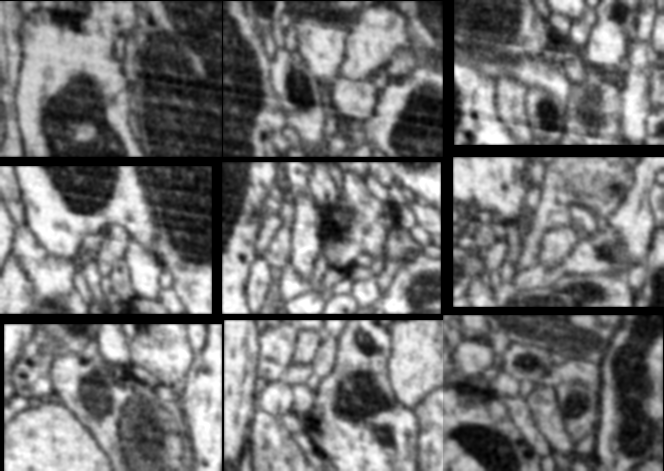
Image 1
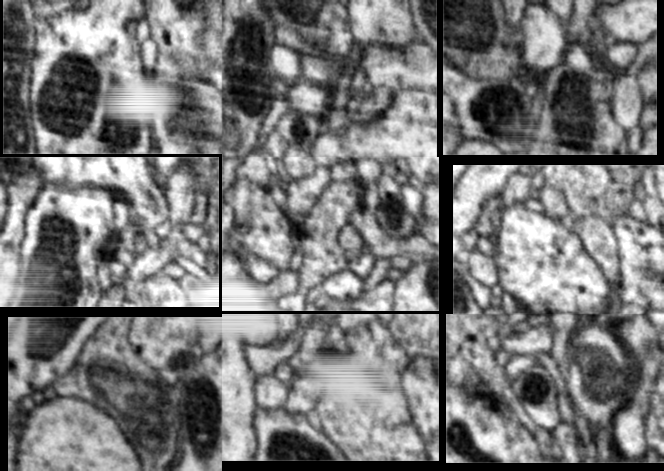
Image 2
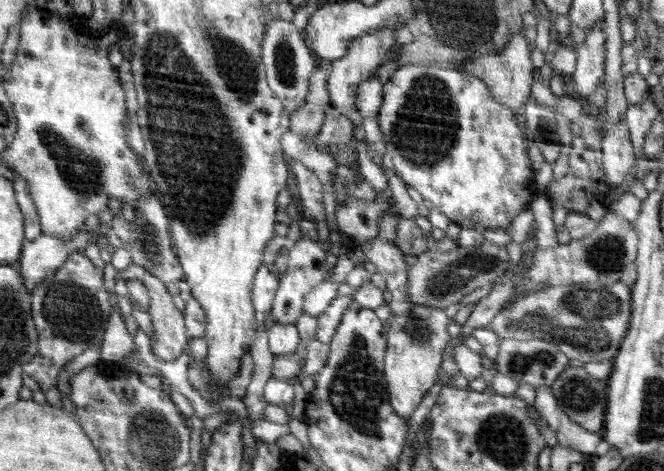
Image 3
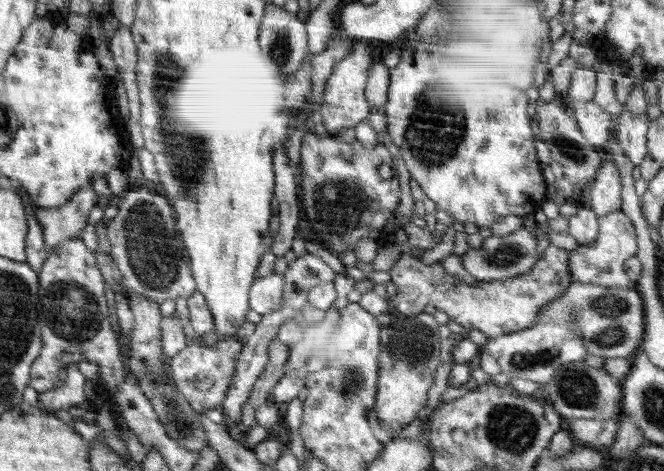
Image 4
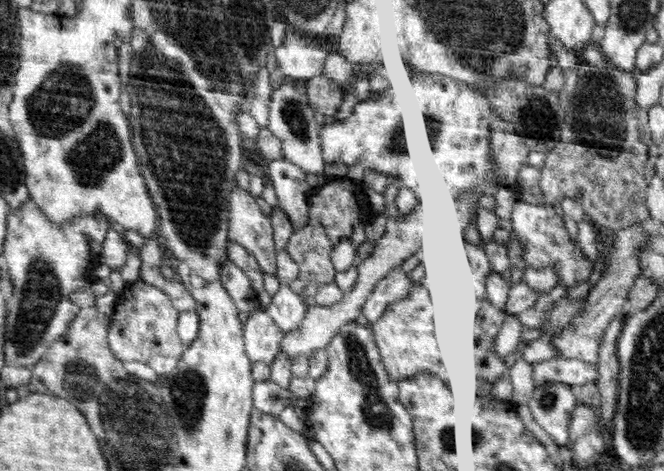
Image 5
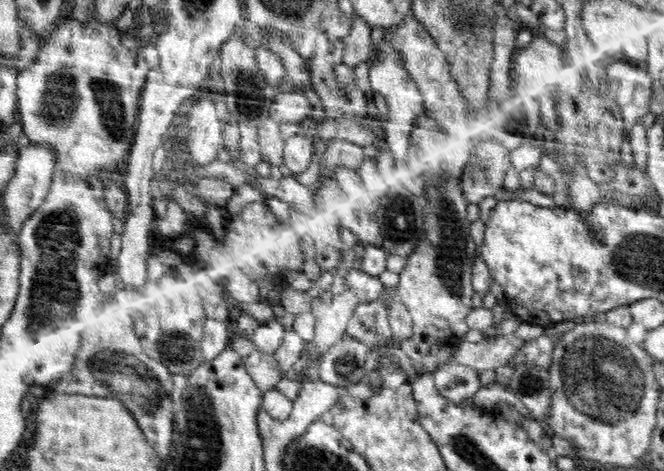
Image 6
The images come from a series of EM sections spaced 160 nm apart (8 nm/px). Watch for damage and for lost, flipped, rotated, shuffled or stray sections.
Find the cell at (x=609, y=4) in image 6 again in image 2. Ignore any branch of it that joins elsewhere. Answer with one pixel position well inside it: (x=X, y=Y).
(x=637, y=20)

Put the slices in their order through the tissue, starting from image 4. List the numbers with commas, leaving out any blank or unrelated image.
4, 3, 1, 5, 2, 6

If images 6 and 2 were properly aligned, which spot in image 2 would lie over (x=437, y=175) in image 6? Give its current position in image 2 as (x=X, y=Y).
(x=427, y=175)

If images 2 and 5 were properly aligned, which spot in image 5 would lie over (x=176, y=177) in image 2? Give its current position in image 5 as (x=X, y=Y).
(x=166, y=187)

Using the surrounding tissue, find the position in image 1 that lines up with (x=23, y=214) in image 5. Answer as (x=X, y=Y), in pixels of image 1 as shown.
(x=23, y=222)

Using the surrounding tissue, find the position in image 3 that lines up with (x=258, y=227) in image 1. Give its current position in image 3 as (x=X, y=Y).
(x=260, y=222)

